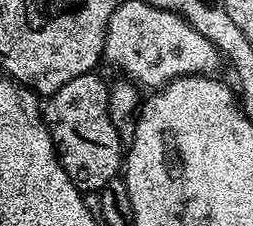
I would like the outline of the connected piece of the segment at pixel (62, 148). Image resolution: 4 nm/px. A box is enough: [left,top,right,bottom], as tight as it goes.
[41,72,125,194]

